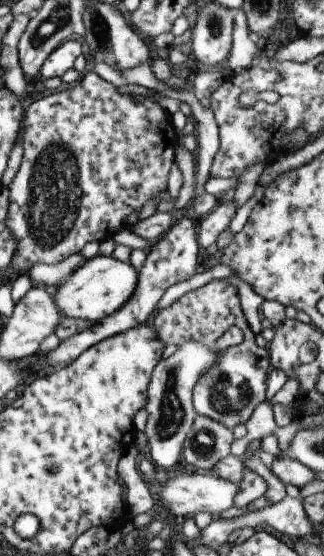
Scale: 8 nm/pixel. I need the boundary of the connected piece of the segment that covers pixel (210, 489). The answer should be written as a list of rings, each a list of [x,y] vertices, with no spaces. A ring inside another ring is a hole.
[[[191,469],[187,475],[178,475],[169,478],[156,491],[163,502],[163,507],[171,511],[175,517],[189,518],[198,512],[223,513],[234,505],[233,499],[239,493],[239,485],[228,479],[221,479],[213,472],[202,472]]]

